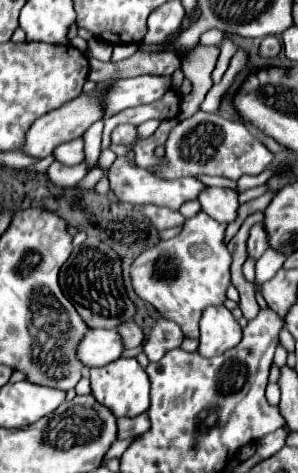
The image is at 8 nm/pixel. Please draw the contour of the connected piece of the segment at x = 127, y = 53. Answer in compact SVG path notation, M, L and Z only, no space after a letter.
M114 44L112 62L131 57L138 50L137 44Z

